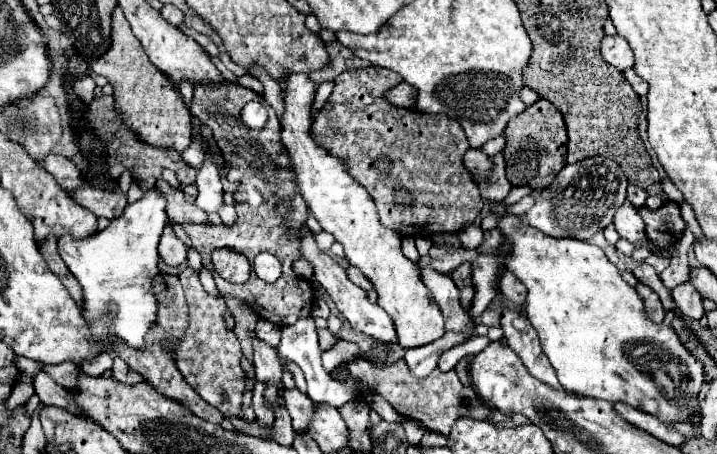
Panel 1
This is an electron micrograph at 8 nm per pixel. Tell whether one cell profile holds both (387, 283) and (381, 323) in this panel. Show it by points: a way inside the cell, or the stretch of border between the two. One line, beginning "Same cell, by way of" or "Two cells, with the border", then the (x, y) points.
Two cells, with the border (377, 304), (380, 307), (382, 307), (383, 310), (386, 310), (386, 313), (390, 315), (390, 317), (394, 320), (395, 330), (398, 334), (398, 342)

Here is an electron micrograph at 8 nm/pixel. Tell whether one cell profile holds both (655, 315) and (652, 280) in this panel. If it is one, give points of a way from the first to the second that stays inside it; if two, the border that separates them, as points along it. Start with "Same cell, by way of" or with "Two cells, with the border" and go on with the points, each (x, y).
Two cells, with the border (639, 282), (650, 287), (650, 289), (652, 289), (652, 291), (654, 291), (654, 293), (658, 295), (665, 311)

